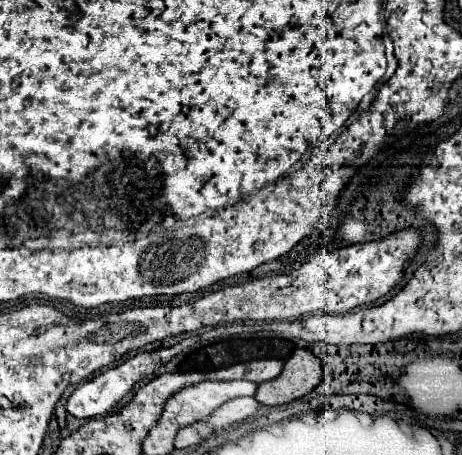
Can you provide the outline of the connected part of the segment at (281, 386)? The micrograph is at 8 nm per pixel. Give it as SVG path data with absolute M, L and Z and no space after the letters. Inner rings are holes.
M296 349L282 373L258 385L256 401L262 405L284 405L294 399L304 397L322 381L322 365L320 359L310 349Z

